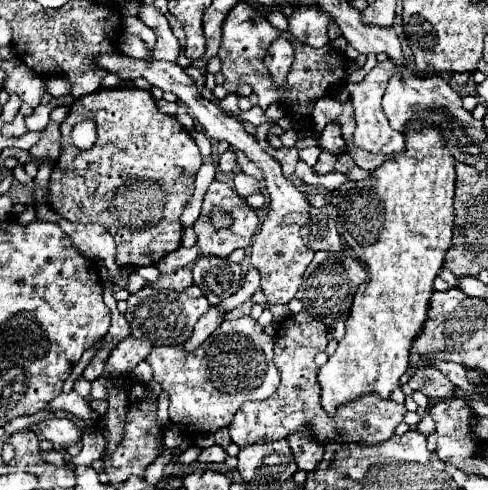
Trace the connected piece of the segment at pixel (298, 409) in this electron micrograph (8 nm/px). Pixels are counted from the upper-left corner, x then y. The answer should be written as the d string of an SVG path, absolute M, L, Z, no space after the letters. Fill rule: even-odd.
M307 310L299 314L291 314L279 326L275 334L275 364L281 372L281 384L273 396L261 402L247 402L241 406L241 412L235 414L229 424L231 442L239 448L247 444L275 442L287 438L293 432L311 430L313 438L319 444L329 444L333 440L353 444L379 444L393 436L395 426L405 416L405 406L395 404L393 400L381 400L381 396L361 396L361 400L353 400L353 404L345 404L345 408L337 408L337 414L325 416L321 412L321 386L317 381L319 367L315 363L317 352L324 352L329 340L327 326L321 320L315 320Z

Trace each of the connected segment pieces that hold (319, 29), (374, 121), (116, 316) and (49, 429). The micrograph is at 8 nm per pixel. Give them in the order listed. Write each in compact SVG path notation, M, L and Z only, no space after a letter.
M297 6L291 16L287 16L289 32L301 40L303 44L309 44L313 48L321 48L329 44L327 38L327 24L331 16L319 8L313 6Z
M385 60L383 64L377 64L363 82L359 84L349 84L349 94L351 94L351 102L355 108L355 120L357 120L357 128L353 134L353 144L359 148L369 150L371 154L383 154L383 156L391 156L391 154L401 154L405 152L405 136L397 130L393 130L387 122L387 116L383 114L381 108L381 98L387 90L387 78L391 78L391 74L397 70L397 66L391 60Z
M113 308L113 310L111 310L111 318L113 318L111 328L109 328L109 332L107 332L107 336L105 336L103 344L101 344L97 350L101 350L101 348L103 348L107 342L111 342L113 338L123 340L123 338L127 338L127 336L129 336L129 324L127 324L125 316L123 316L123 314L121 314L117 308Z
M47 418L43 422L37 424L43 438L51 440L55 446L65 446L65 444L73 444L77 440L81 440L81 430L77 426L73 426L73 422L69 418Z

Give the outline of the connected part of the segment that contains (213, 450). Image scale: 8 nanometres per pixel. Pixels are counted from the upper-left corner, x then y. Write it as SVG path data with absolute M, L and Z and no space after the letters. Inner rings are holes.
M209 446L209 448L203 448L201 454L197 456L199 462L223 462L227 458L227 452L221 448L221 446Z

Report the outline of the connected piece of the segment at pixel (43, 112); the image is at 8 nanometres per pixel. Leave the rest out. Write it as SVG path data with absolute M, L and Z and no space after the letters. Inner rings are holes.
M56 101L48 104L40 104L34 109L33 114L25 117L25 124L29 131L43 130L50 120L50 113L57 107Z

